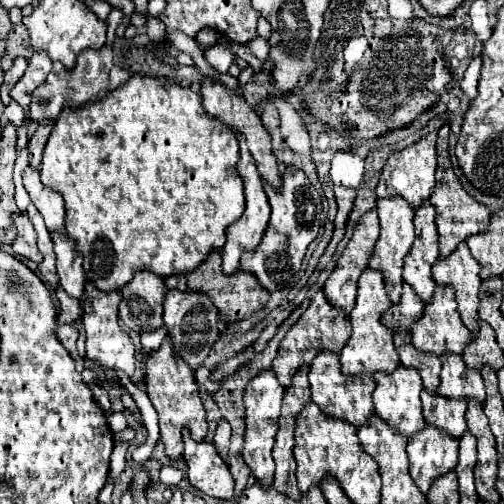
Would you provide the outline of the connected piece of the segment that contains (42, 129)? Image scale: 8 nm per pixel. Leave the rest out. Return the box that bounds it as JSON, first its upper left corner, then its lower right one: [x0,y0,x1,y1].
[30,119,56,169]

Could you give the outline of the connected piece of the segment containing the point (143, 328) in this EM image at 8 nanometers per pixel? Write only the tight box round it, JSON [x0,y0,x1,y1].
[120,271,166,333]

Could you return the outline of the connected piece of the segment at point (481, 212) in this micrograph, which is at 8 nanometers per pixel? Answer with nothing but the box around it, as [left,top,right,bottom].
[430,125,490,259]

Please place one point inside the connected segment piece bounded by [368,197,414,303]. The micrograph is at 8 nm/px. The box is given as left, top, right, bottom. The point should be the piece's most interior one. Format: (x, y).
(396, 226)

